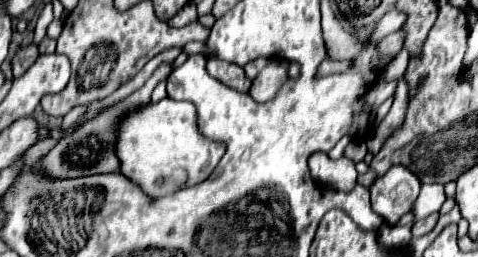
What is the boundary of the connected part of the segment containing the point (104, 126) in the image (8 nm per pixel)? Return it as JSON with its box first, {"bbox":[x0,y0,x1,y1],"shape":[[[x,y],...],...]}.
{"bbox":[41,65,171,177],"shape":[[[161,65],[155,69],[155,73],[149,77],[149,81],[135,93],[131,93],[127,99],[123,99],[115,109],[95,117],[93,121],[85,123],[83,129],[75,131],[73,135],[63,137],[43,159],[41,165],[43,169],[51,175],[51,177],[81,177],[81,175],[95,175],[95,173],[111,173],[119,169],[119,159],[115,155],[115,123],[121,119],[123,113],[127,113],[129,109],[143,105],[149,101],[151,91],[155,89],[155,85],[159,81],[165,81],[171,73],[171,65]]]}

